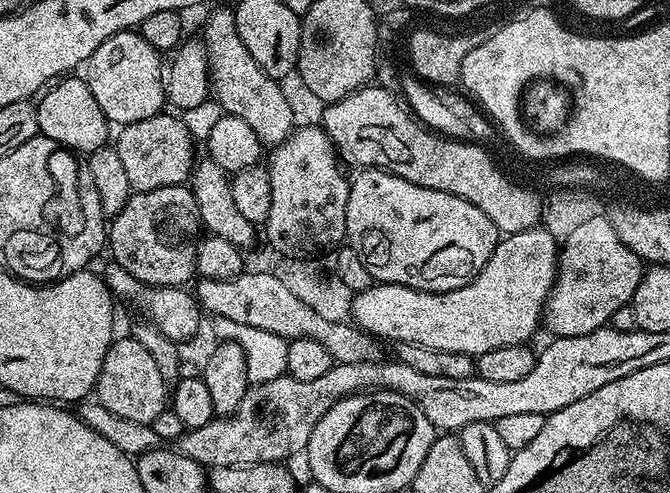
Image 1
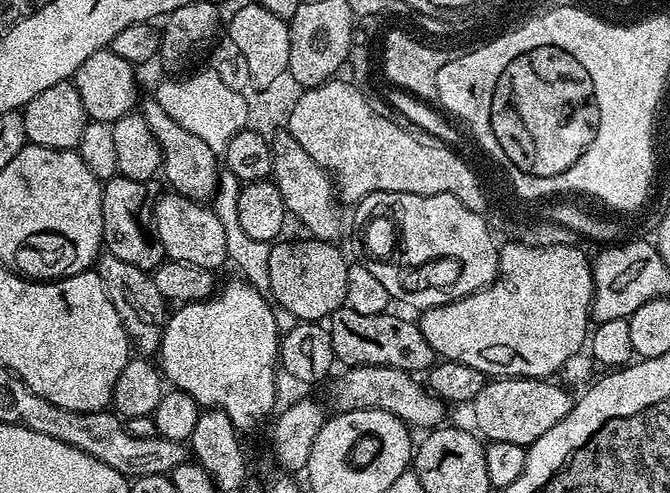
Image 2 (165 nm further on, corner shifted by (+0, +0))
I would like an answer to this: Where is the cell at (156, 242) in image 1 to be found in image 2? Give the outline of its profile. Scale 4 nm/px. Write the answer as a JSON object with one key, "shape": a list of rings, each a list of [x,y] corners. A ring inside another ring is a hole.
{"shape":[[[119,174],[102,184],[103,247],[107,255],[122,258],[122,262],[130,262],[130,266],[138,266],[146,273],[151,273],[165,259],[164,248],[156,237],[154,227],[158,199],[154,185],[155,183],[146,180],[135,180]]]}

